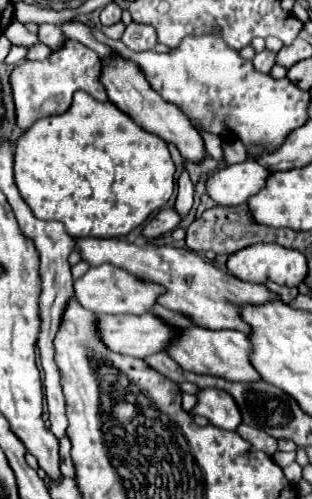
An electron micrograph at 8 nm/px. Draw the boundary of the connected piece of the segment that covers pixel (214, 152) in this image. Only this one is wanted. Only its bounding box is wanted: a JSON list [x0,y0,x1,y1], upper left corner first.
[201,132,225,164]

